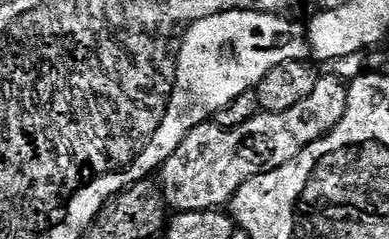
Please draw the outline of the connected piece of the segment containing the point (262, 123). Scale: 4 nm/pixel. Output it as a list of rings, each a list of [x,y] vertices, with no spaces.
[[[336,76],[328,77],[318,77],[315,92],[311,92],[311,96],[307,96],[307,100],[295,104],[295,108],[290,110],[284,110],[278,114],[258,112],[254,118],[235,128],[223,128],[213,120],[206,120],[200,126],[194,126],[189,135],[181,140],[160,167],[159,185],[164,193],[166,203],[177,212],[216,210],[224,207],[232,200],[235,191],[245,181],[256,174],[264,174],[267,170],[274,170],[295,160],[295,156],[299,156],[299,152],[303,152],[303,148],[307,148],[312,142],[329,133],[330,130],[337,129],[339,120],[343,120],[345,115],[345,107],[349,104],[349,95],[346,83],[342,79]]]

